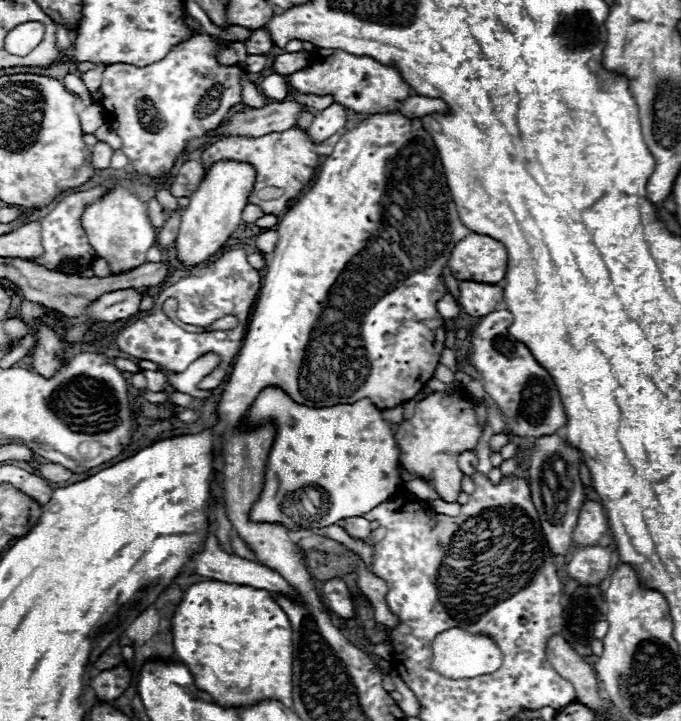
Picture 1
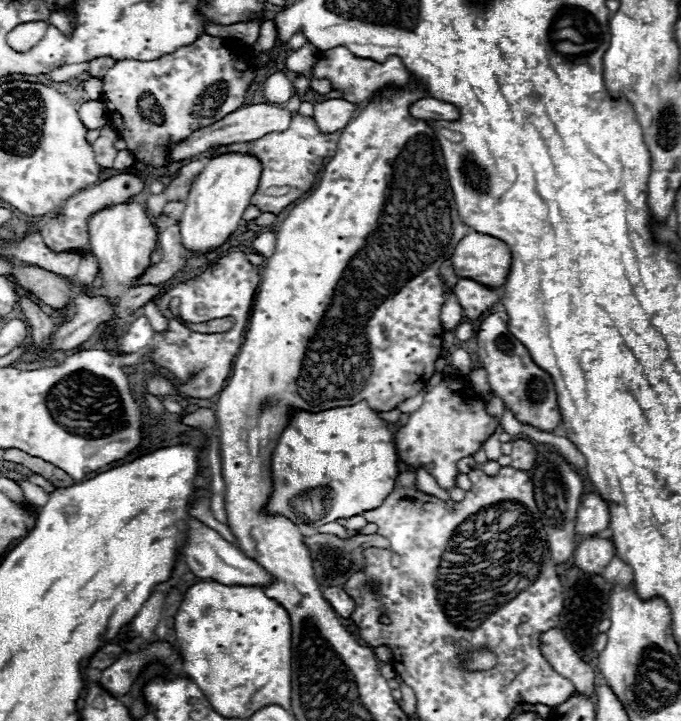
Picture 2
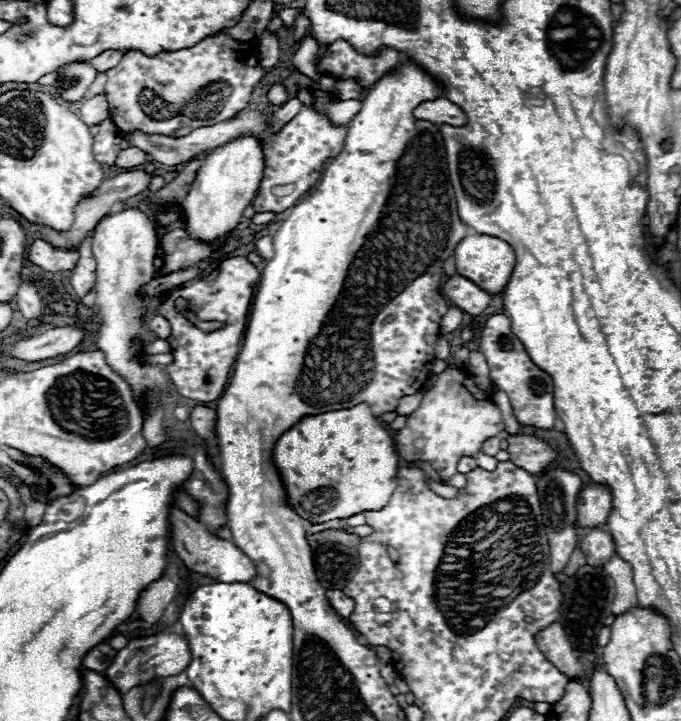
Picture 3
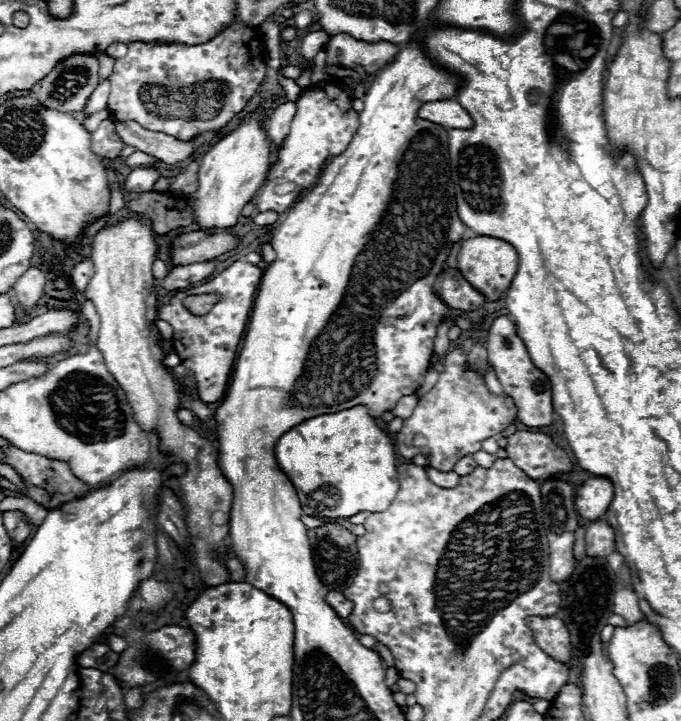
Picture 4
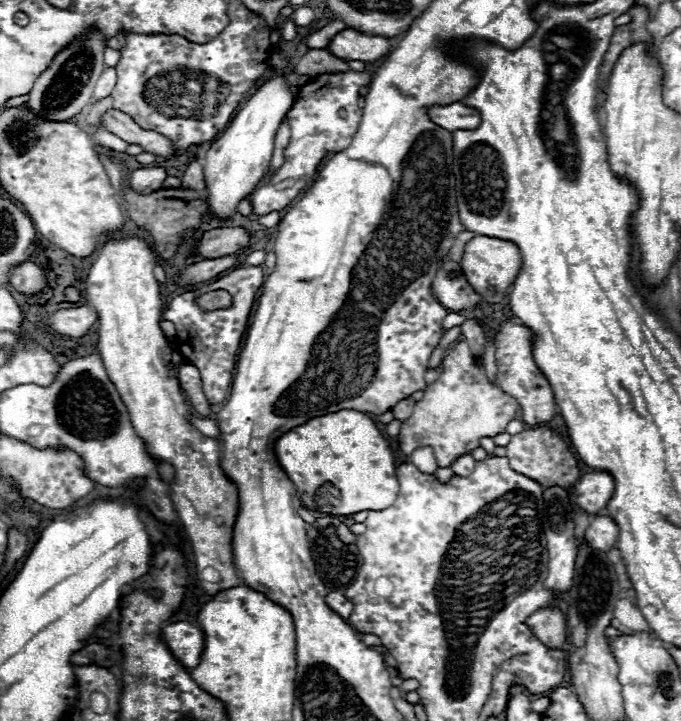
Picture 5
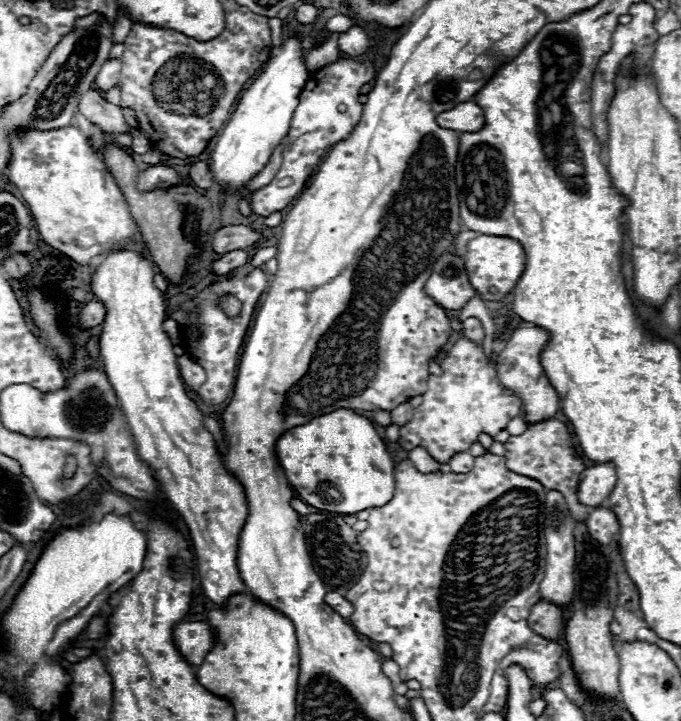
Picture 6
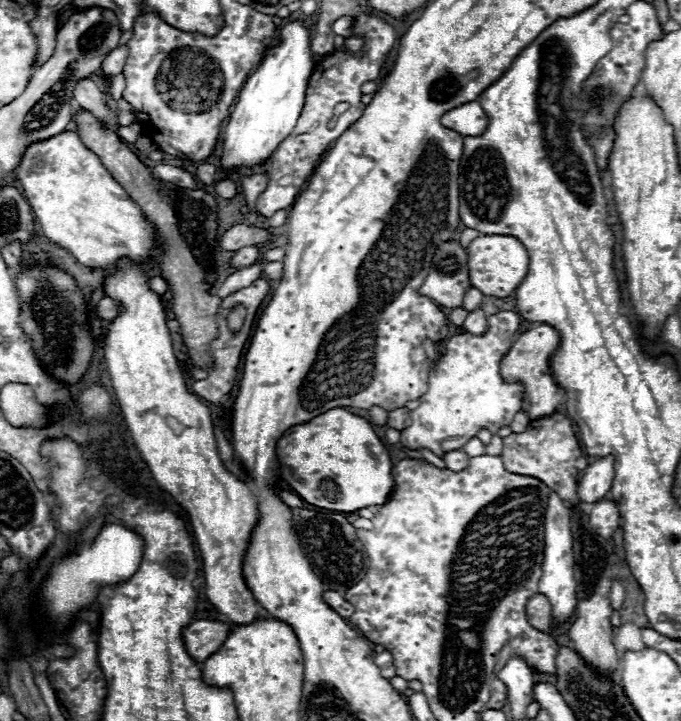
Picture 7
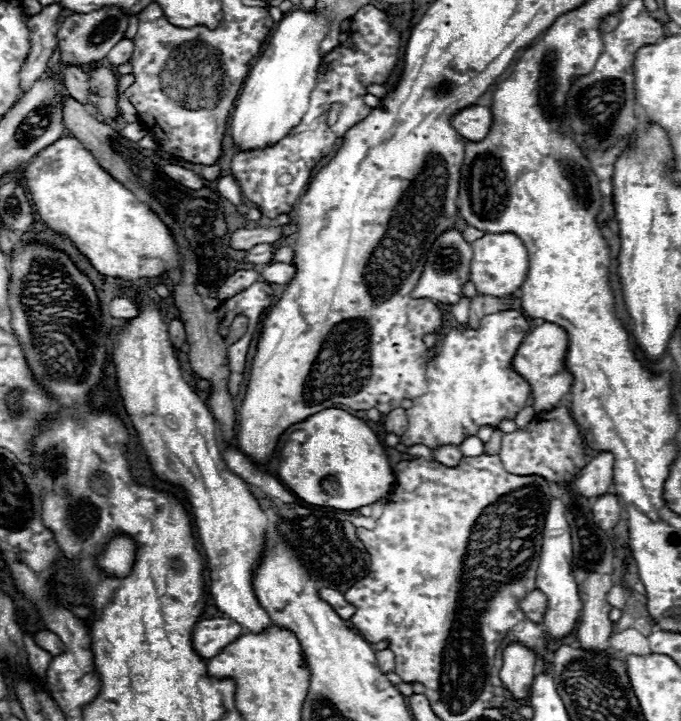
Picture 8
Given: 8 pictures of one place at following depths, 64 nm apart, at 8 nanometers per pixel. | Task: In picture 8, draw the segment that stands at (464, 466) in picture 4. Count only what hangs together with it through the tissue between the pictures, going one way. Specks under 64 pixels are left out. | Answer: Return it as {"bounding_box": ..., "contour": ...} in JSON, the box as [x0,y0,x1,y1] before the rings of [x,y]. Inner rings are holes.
{"bounding_box":[434,446,462,466],"contour":[[[438,446],[434,450],[434,458],[444,466],[458,466],[462,460],[462,452],[456,446]]]}

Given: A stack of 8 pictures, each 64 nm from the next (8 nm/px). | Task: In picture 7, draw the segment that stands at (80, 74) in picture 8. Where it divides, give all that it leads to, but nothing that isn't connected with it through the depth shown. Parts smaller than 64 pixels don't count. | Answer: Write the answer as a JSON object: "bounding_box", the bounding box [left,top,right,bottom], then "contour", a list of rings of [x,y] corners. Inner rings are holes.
{"bounding_box":[74,80,116,126],"contour":[[[78,80],[74,84],[74,100],[80,108],[92,112],[104,126],[116,124],[116,118],[112,110],[104,102],[104,94],[100,92],[100,86],[94,80]]]}

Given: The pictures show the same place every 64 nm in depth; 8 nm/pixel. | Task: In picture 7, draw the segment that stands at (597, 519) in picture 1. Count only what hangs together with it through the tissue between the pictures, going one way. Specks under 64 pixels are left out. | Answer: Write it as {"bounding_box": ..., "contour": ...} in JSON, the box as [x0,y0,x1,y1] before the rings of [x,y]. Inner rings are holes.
{"bounding_box":[578,456,614,502],"contour":[[[604,456],[592,462],[586,470],[582,470],[578,478],[578,498],[582,502],[598,502],[602,500],[614,482],[614,458]]]}

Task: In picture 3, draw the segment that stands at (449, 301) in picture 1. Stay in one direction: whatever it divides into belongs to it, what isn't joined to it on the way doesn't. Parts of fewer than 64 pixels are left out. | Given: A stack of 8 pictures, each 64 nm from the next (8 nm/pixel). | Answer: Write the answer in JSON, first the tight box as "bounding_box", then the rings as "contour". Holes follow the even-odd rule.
{"bounding_box":[440,306,464,332],"contour":[[[452,306],[452,308],[446,312],[446,316],[442,318],[440,326],[442,326],[442,332],[450,332],[450,330],[460,328],[462,322],[464,322],[464,314],[462,314],[462,310],[456,308],[456,306]]]}

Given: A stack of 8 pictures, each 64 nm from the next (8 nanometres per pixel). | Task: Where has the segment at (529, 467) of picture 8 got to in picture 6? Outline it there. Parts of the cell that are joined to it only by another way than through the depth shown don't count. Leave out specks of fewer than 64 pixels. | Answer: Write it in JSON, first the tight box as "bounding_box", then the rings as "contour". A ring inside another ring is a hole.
{"bounding_box":[504,420,588,520],"contour":[[[544,420],[544,422],[536,422],[530,424],[528,430],[520,436],[510,436],[508,442],[504,442],[504,458],[506,458],[506,468],[510,472],[528,476],[538,480],[546,490],[558,490],[562,492],[568,510],[572,512],[572,516],[576,520],[586,520],[588,518],[588,510],[578,502],[576,498],[576,486],[580,480],[580,472],[586,468],[582,458],[578,456],[572,436],[568,432],[568,426],[560,420]]]}

